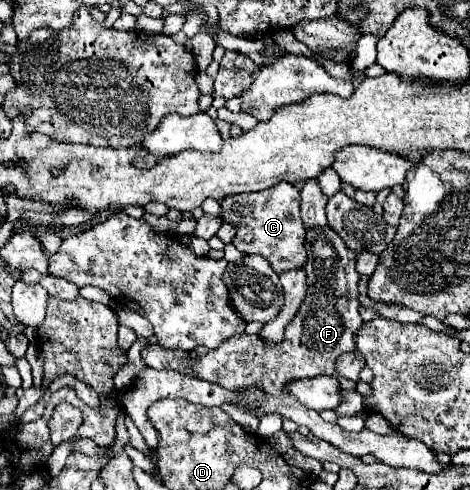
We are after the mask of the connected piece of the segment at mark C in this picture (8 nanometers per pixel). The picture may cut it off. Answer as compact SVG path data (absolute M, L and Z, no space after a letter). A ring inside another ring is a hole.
M282 182L262 192L226 196L226 200L222 200L220 206L222 206L222 220L234 224L238 230L232 244L244 254L264 256L276 274L300 268L306 262L304 250L306 230L300 218L300 192L296 186Z

